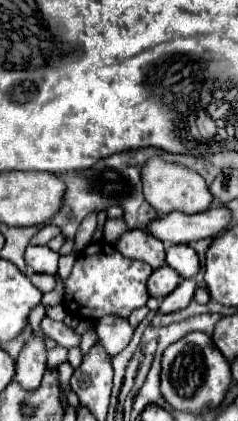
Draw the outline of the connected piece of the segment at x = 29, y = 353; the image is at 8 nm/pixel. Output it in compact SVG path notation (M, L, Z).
M36 333L24 343L20 349L20 355L16 359L16 377L24 389L36 389L42 381L42 375L46 371L46 345L44 339Z

